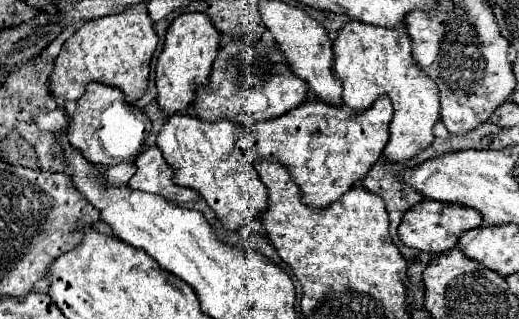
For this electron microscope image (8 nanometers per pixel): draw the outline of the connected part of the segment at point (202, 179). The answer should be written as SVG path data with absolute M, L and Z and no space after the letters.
M379 96L363 112L345 110L323 100L311 98L283 116L255 122L253 126L231 120L207 122L191 114L173 114L157 134L157 146L163 158L175 168L175 184L197 190L215 210L227 230L239 230L257 218L267 204L267 188L259 184L255 164L259 160L277 160L285 164L311 208L325 208L341 198L355 182L363 180L367 170L379 160L389 140L393 106L389 96Z

